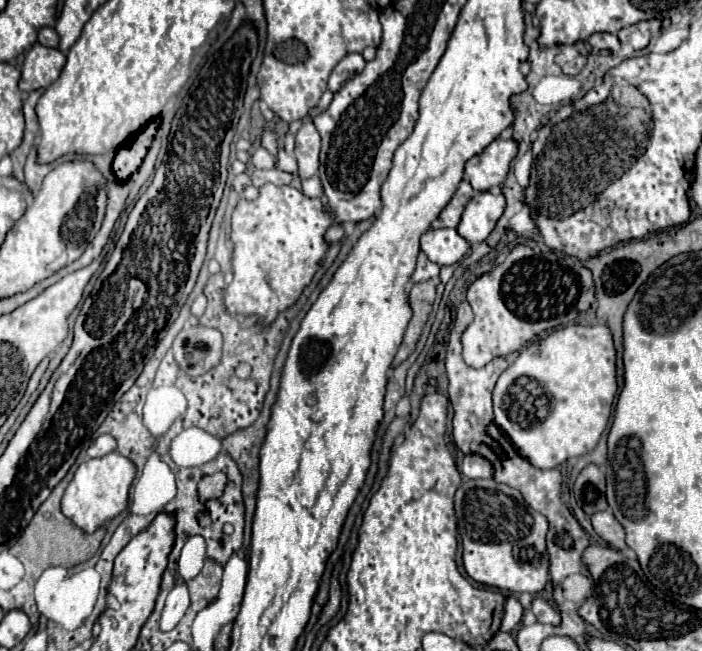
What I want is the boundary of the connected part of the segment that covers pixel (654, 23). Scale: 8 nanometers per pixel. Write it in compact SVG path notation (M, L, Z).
M644 20L644 22L638 22L638 24L632 24L628 28L622 28L618 32L618 38L620 42L628 42L634 46L634 50L642 50L648 46L650 42L650 34L654 30L660 28L660 22L658 20Z

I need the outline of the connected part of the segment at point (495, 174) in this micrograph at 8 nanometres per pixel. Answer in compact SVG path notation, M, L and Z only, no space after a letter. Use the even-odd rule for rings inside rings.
M496 138L492 140L480 154L472 156L466 162L466 180L474 190L490 190L492 186L502 186L510 162L518 152L518 142L512 138Z

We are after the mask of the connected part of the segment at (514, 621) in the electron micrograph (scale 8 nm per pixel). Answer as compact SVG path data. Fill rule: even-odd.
M508 596L506 606L504 606L504 618L502 618L500 630L502 632L510 632L514 626L518 626L522 622L522 614L524 614L522 604L514 596Z

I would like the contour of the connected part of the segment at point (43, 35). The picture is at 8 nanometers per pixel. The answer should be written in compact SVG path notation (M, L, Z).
M46 26L46 28L40 28L38 30L38 42L44 44L44 46L50 46L50 48L56 48L58 46L58 34L54 28Z

